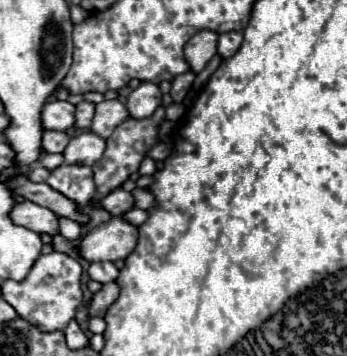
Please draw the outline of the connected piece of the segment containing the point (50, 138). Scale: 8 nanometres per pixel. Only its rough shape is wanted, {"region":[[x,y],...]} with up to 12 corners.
{"region":[[65,132],[43,134],[45,152],[63,152],[71,138]]}

